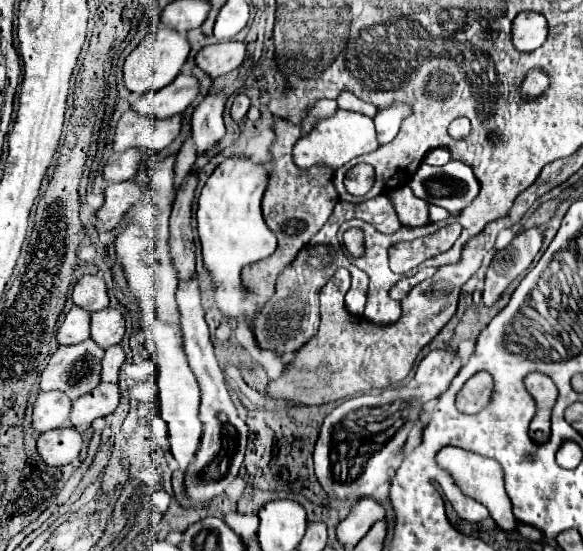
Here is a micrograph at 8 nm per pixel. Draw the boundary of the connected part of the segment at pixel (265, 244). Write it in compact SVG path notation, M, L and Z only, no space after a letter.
M233 156L221 162L209 176L199 196L197 230L203 248L203 260L215 280L215 304L225 318L245 318L253 322L259 306L249 302L247 290L241 284L241 268L259 262L275 252L275 234L267 228L261 214L261 198L267 188L269 166L251 162L245 156Z

